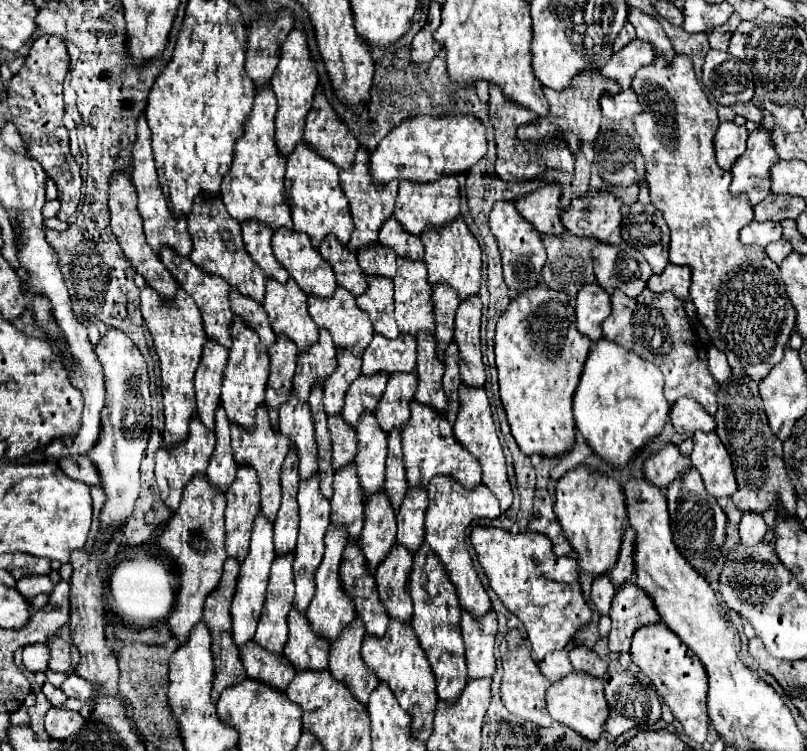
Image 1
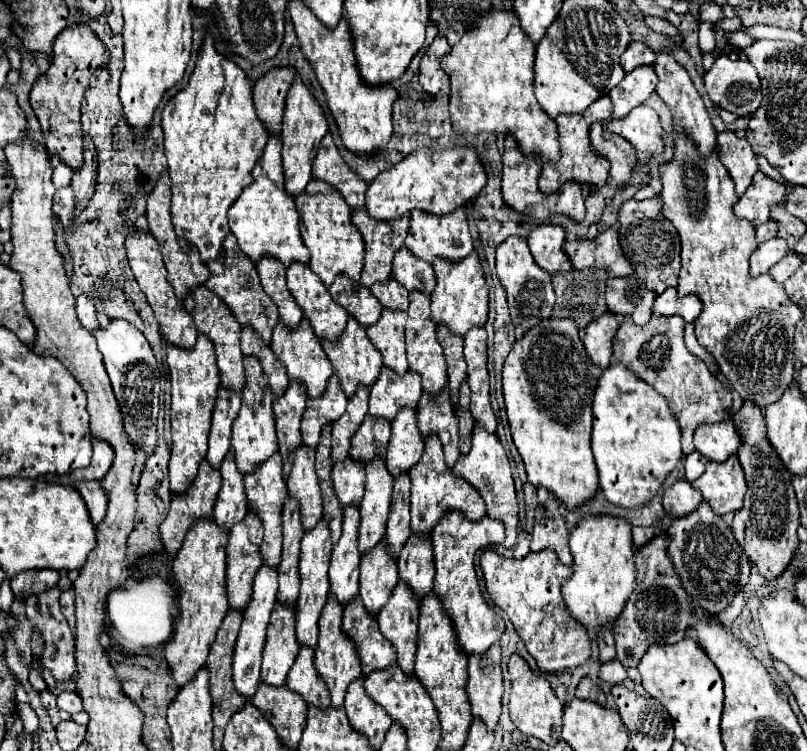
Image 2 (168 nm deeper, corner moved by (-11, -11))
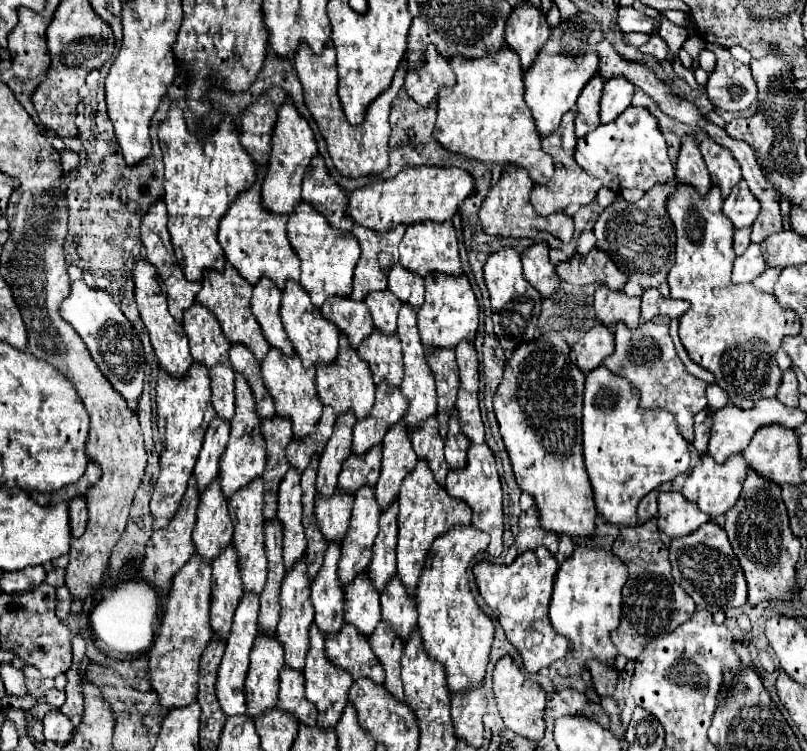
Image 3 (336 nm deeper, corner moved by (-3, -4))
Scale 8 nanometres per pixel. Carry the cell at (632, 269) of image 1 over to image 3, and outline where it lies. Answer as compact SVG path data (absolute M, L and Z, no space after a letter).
M599 284L595 292L595 314L605 326L625 322L629 328L639 326L639 298L627 296L623 290L611 290Z

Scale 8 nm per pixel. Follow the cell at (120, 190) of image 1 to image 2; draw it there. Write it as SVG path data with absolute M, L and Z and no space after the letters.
M135 231L131 237L127 237L127 257L129 257L129 265L131 265L131 271L141 287L141 291L145 293L153 313L155 313L155 319L159 323L159 331L161 331L161 337L175 345L175 347L181 347L181 349L193 349L195 341L197 341L197 329L195 329L195 323L191 321L191 315L185 311L185 307L181 305L181 301L175 297L173 293L173 287L171 283L167 281L167 269L163 265L163 257L161 257L161 251L159 251L159 245L157 241L153 239L151 233L141 233L141 231Z

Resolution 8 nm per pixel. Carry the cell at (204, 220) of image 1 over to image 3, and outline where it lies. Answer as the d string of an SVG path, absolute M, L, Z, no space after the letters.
M227 262L225 268L221 272L217 270L205 270L205 278L201 280L203 288L197 294L197 302L201 302L203 306L211 308L213 314L217 316L223 334L229 338L229 342L241 342L245 344L255 358L261 362L269 350L269 342L263 338L263 332L259 330L259 324L255 322L255 316L251 314L251 294L253 294L253 286L239 276L239 272Z

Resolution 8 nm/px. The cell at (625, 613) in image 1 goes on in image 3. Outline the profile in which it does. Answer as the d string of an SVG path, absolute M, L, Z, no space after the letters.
M649 520L643 526L635 528L621 528L613 544L613 552L627 564L629 580L623 586L621 624L615 632L611 632L611 640L619 654L623 654L627 660L637 660L649 640L669 634L671 630L687 622L695 612L695 602L671 576L667 546L659 538L655 520Z

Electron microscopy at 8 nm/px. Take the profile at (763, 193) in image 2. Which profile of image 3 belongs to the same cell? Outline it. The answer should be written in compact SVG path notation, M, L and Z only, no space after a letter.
M739 180L739 184L731 190L731 194L723 202L723 214L731 218L735 228L749 228L759 212L759 200L751 194L747 182Z

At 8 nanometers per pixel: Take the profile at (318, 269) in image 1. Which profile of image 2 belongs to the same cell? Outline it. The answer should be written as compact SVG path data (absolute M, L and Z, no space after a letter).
M291 265L287 269L287 287L303 317L313 327L313 333L319 339L335 343L345 329L347 313L335 305L327 287L311 273L309 265Z

